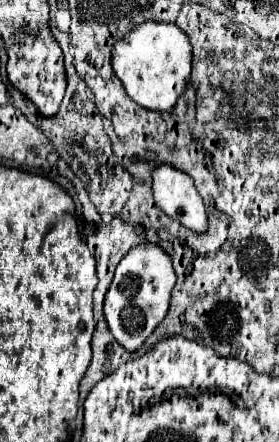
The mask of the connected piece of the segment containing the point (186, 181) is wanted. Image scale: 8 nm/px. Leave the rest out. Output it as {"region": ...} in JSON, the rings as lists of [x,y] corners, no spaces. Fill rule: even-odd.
{"region":[[[168,164],[156,166],[152,172],[154,178],[154,200],[160,210],[170,218],[178,220],[182,226],[194,232],[208,230],[208,214],[202,196],[198,194],[194,180]]]}

